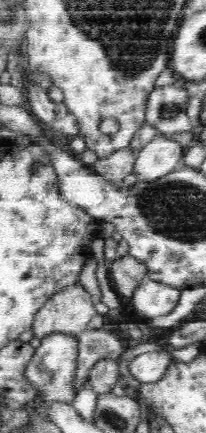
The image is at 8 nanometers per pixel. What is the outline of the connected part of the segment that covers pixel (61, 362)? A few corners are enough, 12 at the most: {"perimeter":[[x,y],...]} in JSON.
{"perimeter":[[60,331],[40,338],[26,375],[46,402],[70,404],[78,335]]}

